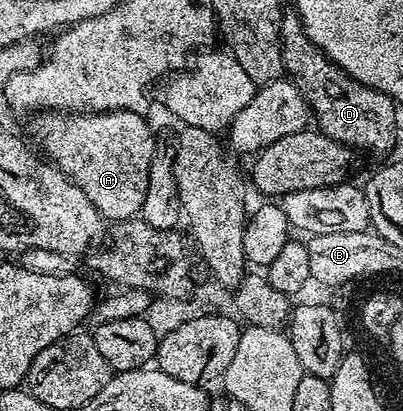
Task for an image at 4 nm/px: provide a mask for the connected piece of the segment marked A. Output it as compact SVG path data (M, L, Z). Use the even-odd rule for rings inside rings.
M46 109L35 114L34 139L39 143L41 154L66 174L76 186L84 191L84 197L96 205L103 220L119 221L133 219L144 205L144 193L148 189L148 169L156 150L154 135L143 116L136 111L95 111L93 113L63 113Z

